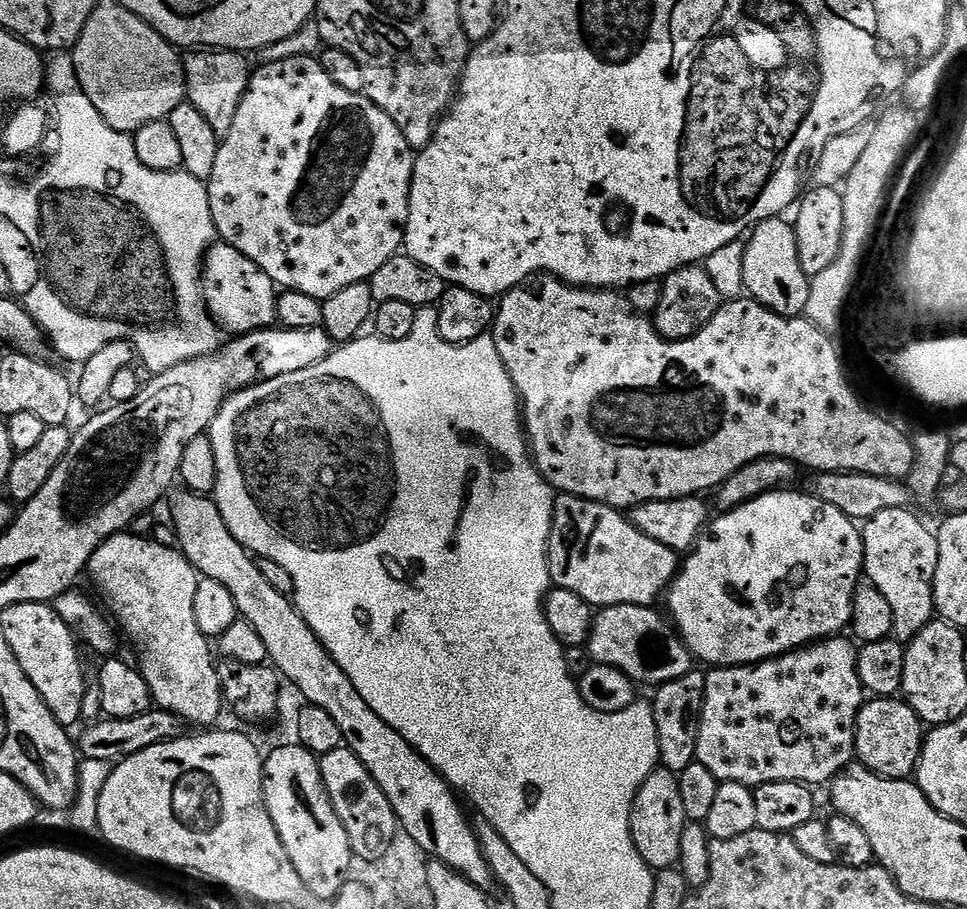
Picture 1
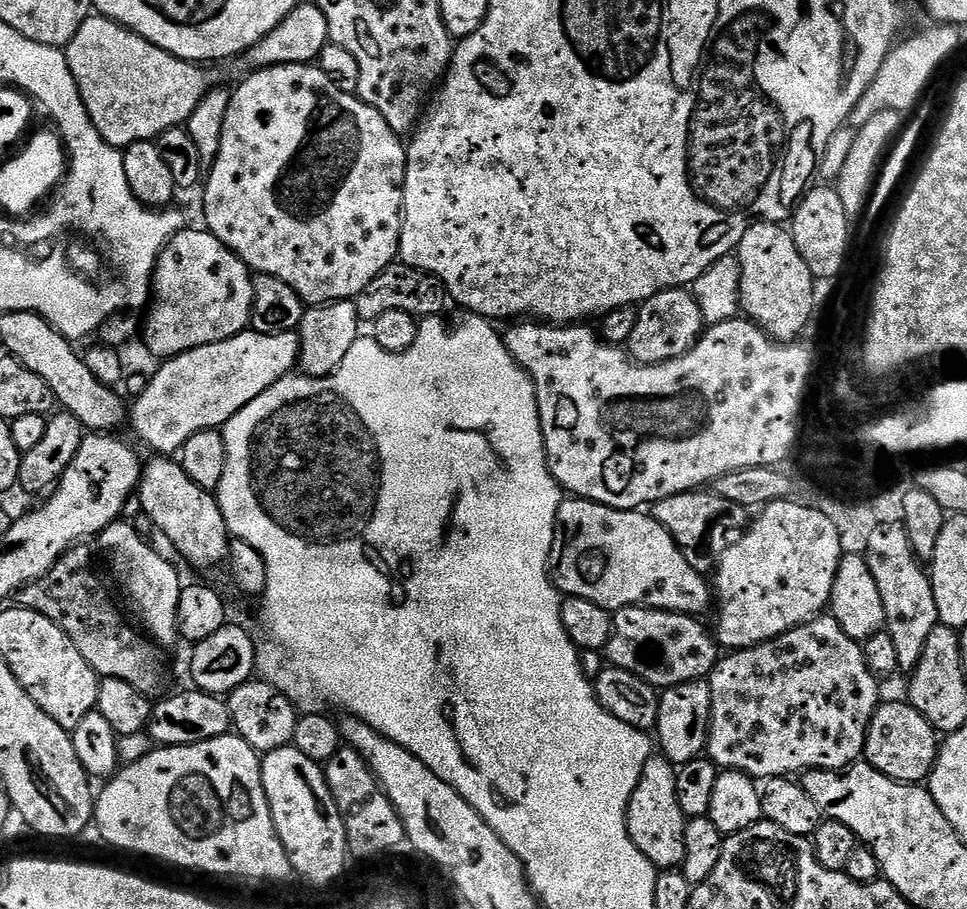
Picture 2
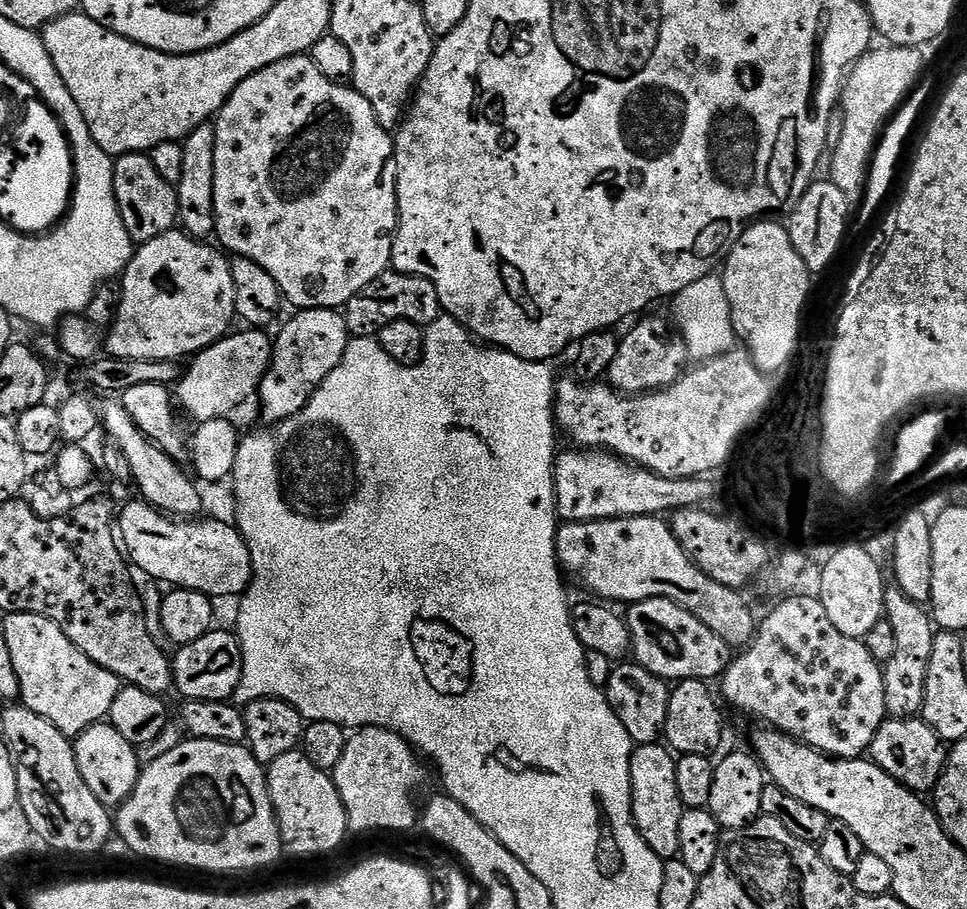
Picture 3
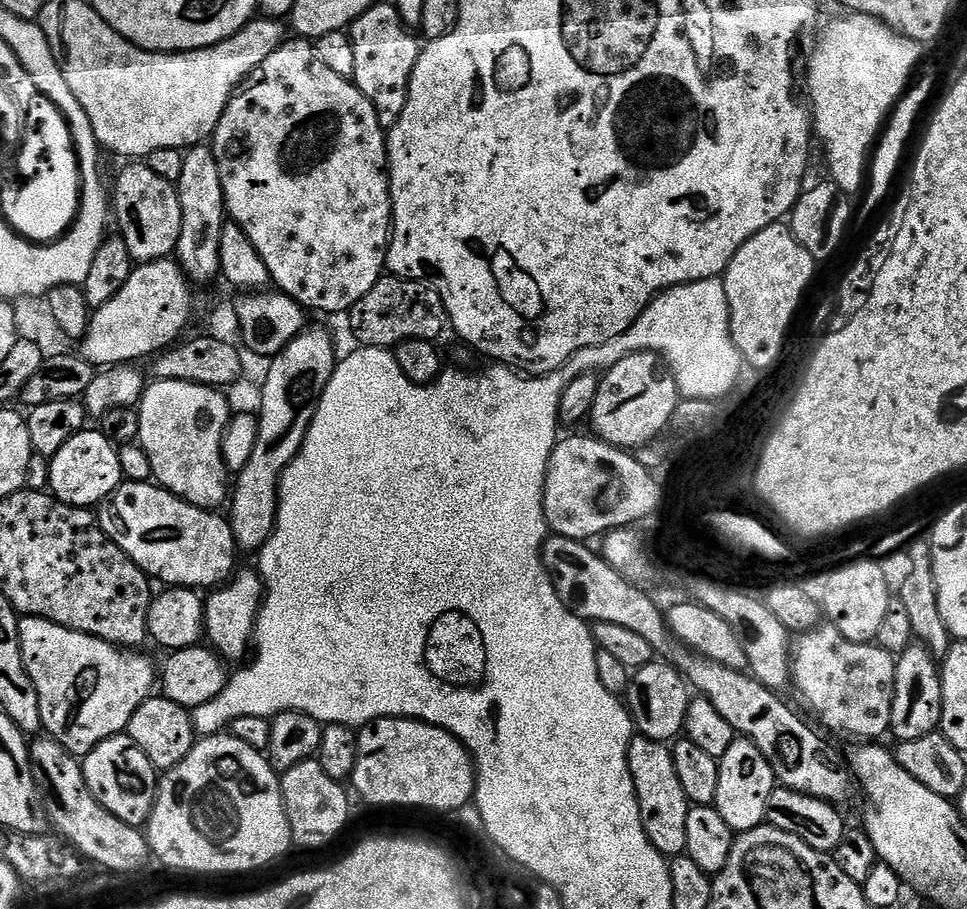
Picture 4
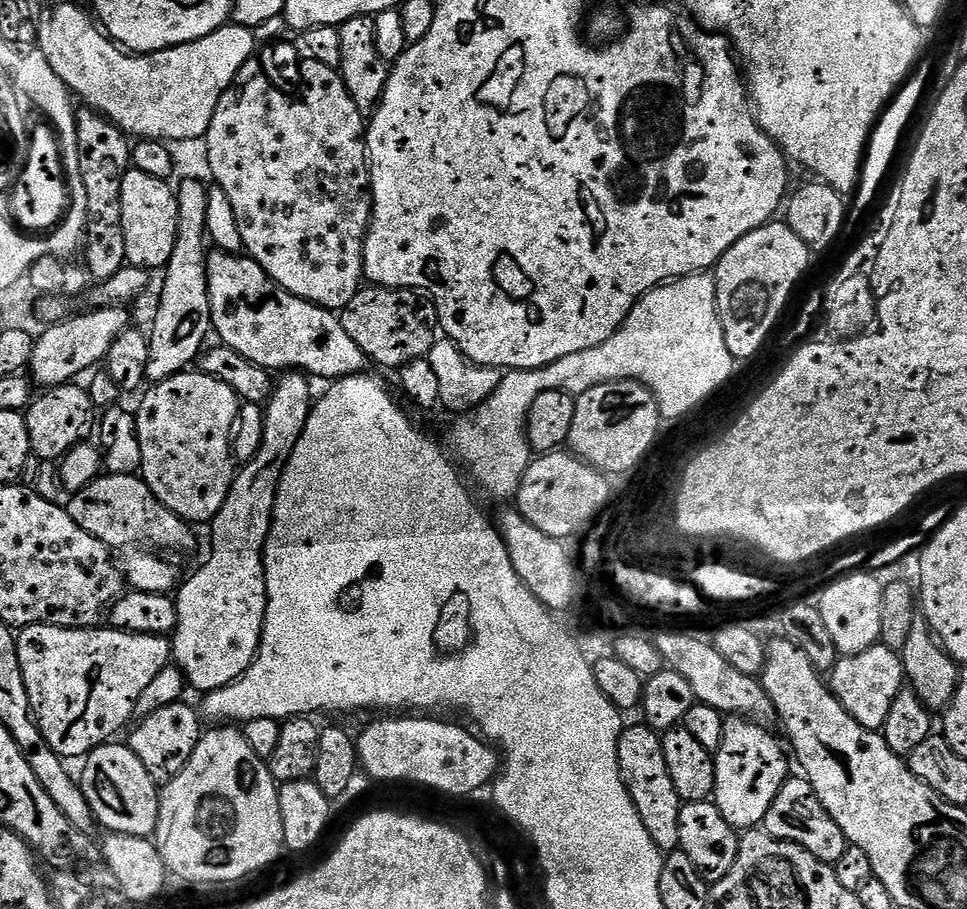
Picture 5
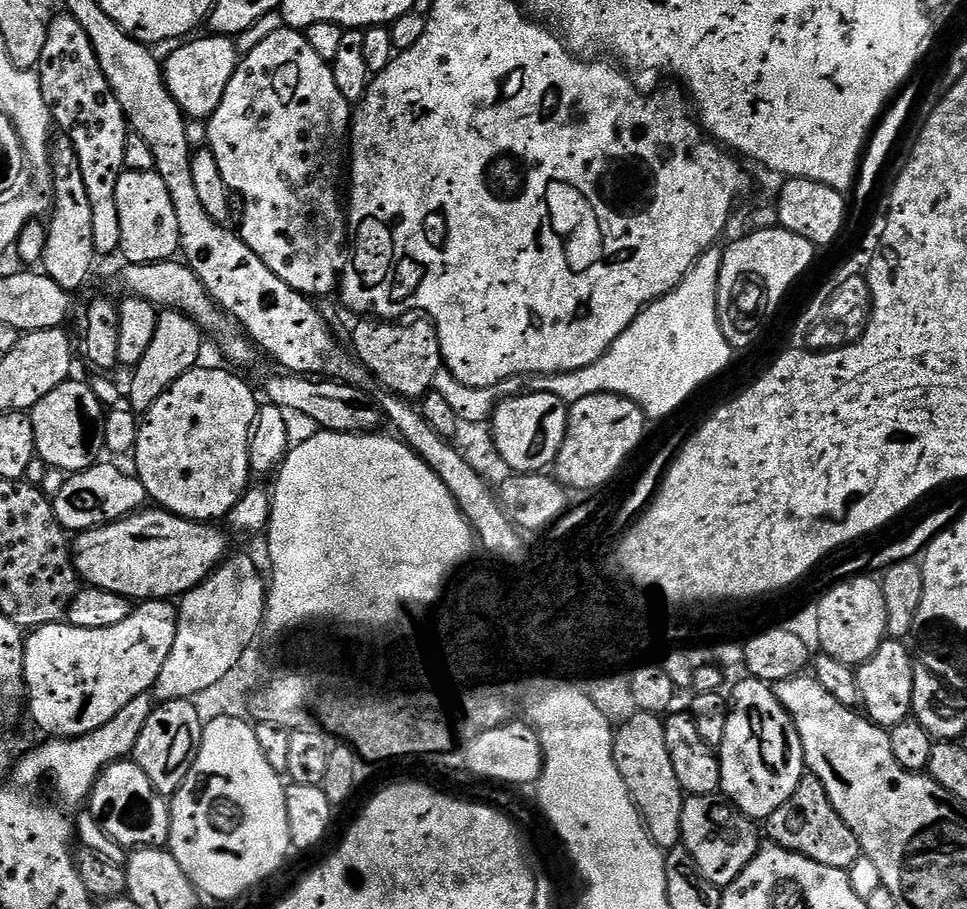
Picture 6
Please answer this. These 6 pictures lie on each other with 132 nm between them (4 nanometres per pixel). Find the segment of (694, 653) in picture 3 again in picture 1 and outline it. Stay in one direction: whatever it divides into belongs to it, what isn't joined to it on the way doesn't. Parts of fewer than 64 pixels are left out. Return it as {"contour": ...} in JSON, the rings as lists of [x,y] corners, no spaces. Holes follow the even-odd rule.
{"contour":[[[623,604],[622,606],[610,606],[599,609],[592,621],[592,633],[588,636],[586,649],[588,655],[597,664],[605,664],[611,668],[621,668],[637,685],[652,684],[659,686],[666,682],[674,682],[674,678],[682,678],[686,673],[693,671],[694,657],[684,645],[680,633],[670,623],[667,615],[656,613],[655,607],[634,606]]]}

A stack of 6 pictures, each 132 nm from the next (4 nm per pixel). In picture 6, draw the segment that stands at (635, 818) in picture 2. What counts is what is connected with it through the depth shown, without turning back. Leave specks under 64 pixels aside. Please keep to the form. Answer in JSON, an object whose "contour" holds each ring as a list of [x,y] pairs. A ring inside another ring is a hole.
{"contour":[[[636,711],[615,729],[612,749],[614,762],[626,782],[632,801],[636,803],[636,809],[640,811],[640,819],[644,821],[644,827],[648,829],[652,841],[662,850],[677,847],[681,843],[680,827],[686,793],[684,787],[678,782],[678,774],[674,774],[674,765],[671,764],[670,753],[666,750],[664,720],[654,713]]]}

